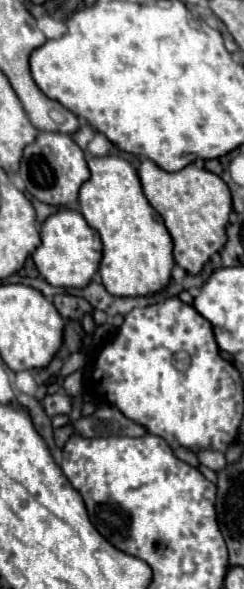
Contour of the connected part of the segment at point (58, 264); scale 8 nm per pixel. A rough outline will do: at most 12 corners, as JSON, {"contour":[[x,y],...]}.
{"contour":[[79,211],[43,221],[31,257],[47,283],[85,287],[101,239]]}

